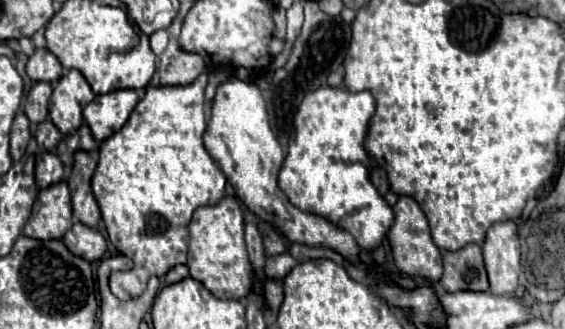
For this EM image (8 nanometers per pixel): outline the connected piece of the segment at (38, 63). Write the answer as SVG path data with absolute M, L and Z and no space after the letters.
M35 49L27 61L27 75L31 81L57 81L63 75L59 59L49 49Z

